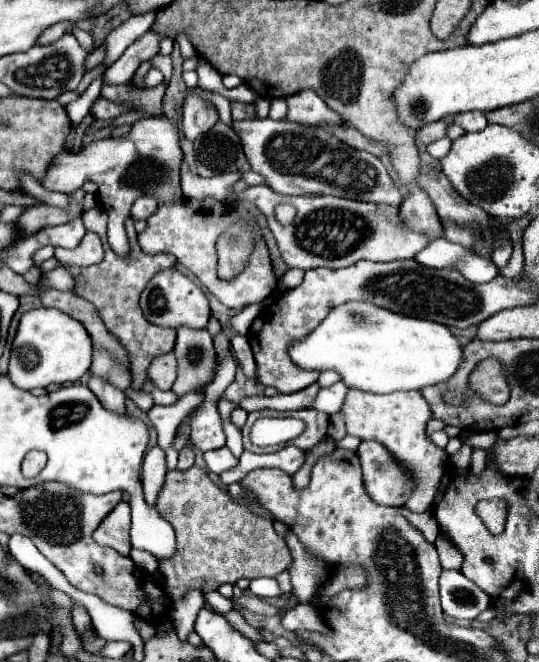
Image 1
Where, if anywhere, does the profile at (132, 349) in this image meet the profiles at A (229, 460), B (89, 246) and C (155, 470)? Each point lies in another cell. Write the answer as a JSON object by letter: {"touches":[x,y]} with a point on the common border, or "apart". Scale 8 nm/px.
{"A":"apart","B":{"touches":[102,247]},"C":"apart"}

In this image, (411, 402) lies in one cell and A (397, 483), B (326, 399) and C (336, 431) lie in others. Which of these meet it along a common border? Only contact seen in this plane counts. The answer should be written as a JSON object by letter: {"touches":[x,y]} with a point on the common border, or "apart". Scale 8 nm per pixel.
{"A":{"touches":[397,462]},"B":{"touches":[344,399]},"C":{"touches":[343,422]}}

